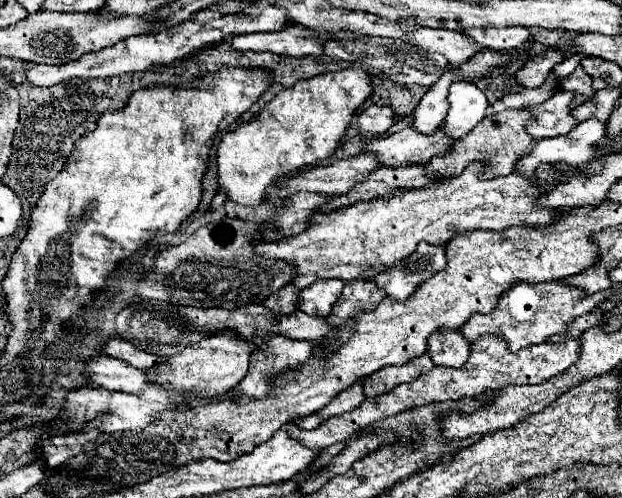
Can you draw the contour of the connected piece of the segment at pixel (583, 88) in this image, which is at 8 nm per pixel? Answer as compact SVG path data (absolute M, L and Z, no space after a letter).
M577 66L577 68L569 74L569 78L561 80L561 88L563 88L563 90L573 90L573 92L577 92L579 98L575 98L575 104L579 106L579 104L583 104L583 102L589 100L589 98L595 98L595 90L593 90L591 82L593 82L593 78L591 78L581 66Z

